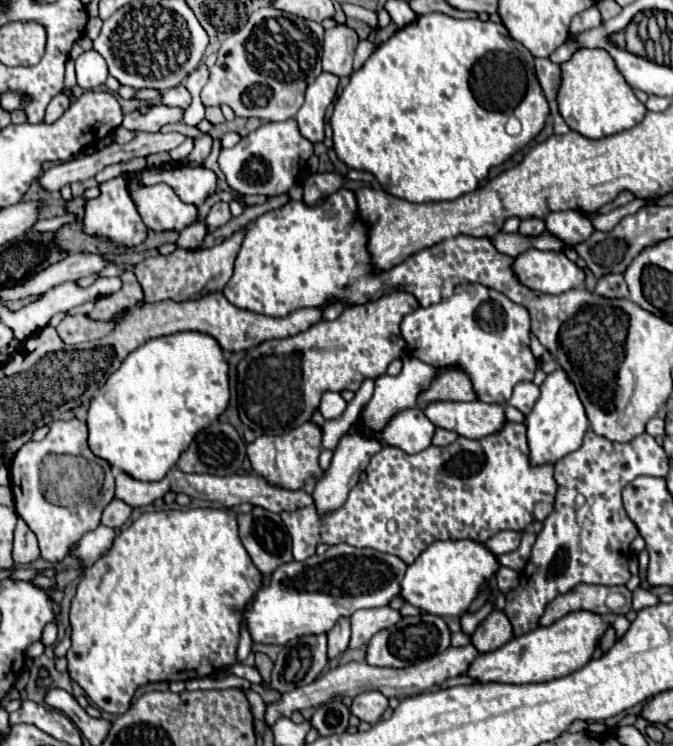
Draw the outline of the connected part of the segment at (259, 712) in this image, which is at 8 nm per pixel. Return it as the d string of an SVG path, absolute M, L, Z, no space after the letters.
M247 690L247 698L251 702L251 712L253 712L255 720L261 720L265 724L265 710L267 710L265 700L255 690Z

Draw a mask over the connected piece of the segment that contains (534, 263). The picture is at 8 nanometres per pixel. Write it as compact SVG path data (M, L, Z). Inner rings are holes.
M529 248L513 260L517 280L533 292L561 294L581 288L585 282L583 270L577 268L563 252L543 252Z

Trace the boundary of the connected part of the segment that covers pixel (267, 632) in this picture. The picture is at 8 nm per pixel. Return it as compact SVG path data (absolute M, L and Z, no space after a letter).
M337 544L329 546L327 552L315 554L307 558L305 562L287 562L277 568L277 572L271 574L269 586L259 588L253 594L251 608L243 608L243 618L247 622L247 630L251 634L253 642L259 644L287 644L293 638L305 636L305 634L323 634L333 628L337 618L351 616L355 610L361 608L379 608L387 606L391 598L399 596L399 584L405 576L407 564L399 560L397 556L383 554L371 548L355 548L349 544Z

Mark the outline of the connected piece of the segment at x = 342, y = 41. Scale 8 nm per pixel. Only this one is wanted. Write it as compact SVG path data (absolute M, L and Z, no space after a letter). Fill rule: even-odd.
M339 24L331 30L325 30L325 42L323 42L323 72L335 74L339 78L349 76L353 72L353 52L359 38L353 32L353 28Z

